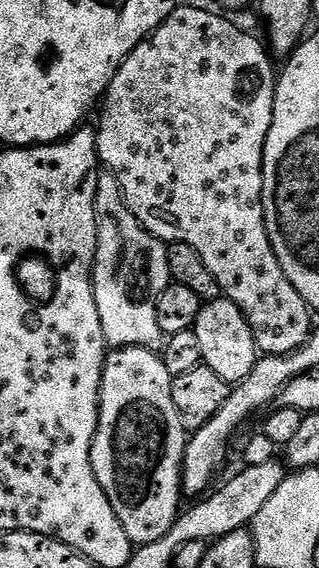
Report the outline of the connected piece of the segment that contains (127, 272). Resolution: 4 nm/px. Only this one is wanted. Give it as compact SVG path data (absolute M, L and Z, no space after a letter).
M109 173L100 174L97 181L97 193L95 194L95 220L97 221L97 253L95 254L95 300L97 301L97 313L101 313L101 329L107 338L108 348L118 349L121 347L149 347L158 348L162 344L165 336L161 325L157 325L157 297L161 297L161 293L165 293L165 289L173 282L169 273L169 261L167 260L167 248L162 239L151 235L141 225L141 221L137 221L137 217L133 217L133 213L129 209L129 205L123 200L121 193L121 185L117 185L117 177L113 177Z

